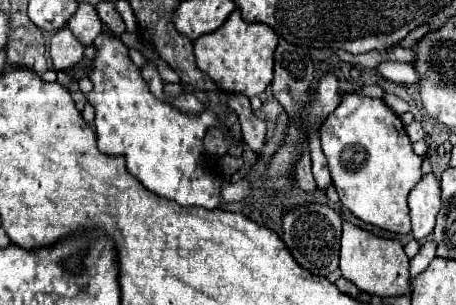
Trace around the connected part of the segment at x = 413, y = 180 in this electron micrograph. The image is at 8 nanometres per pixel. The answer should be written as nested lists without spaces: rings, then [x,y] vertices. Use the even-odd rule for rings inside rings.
[[[343,93],[339,107],[323,121],[319,137],[341,203],[365,223],[393,233],[409,233],[407,197],[421,181],[423,159],[413,151],[399,115],[381,99]]]

